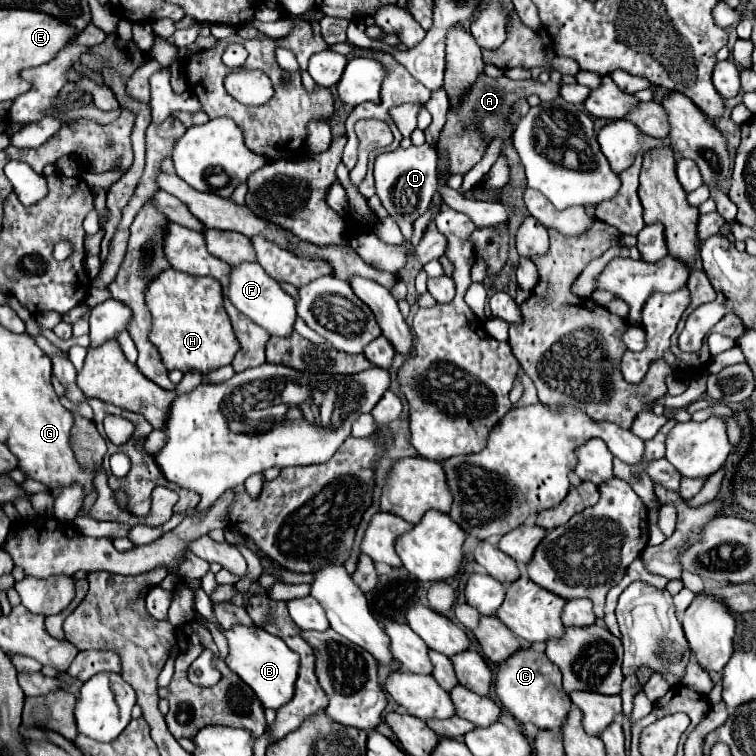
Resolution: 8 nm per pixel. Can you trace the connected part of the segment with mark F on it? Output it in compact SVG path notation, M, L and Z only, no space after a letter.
M240 263L238 267L232 267L230 269L226 297L230 299L230 303L240 313L244 313L246 317L250 317L260 327L268 329L270 335L286 337L286 335L290 335L294 331L296 301L288 293L284 293L280 289L278 281L274 281L258 263Z

